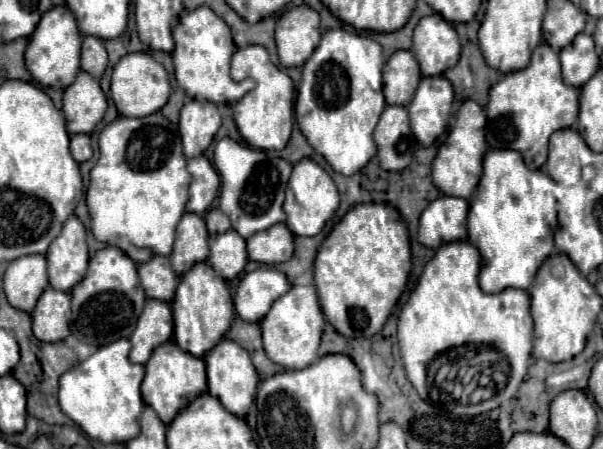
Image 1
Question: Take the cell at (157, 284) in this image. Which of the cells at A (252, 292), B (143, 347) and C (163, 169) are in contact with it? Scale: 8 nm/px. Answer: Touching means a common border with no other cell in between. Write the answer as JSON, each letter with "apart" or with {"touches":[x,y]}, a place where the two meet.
{"A":"apart","B":{"touches":[159,299]},"C":{"touches":[152,256]}}

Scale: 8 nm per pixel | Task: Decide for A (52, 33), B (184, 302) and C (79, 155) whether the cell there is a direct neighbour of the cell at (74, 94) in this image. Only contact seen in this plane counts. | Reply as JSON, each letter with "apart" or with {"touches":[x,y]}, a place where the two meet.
{"A":{"touches":[72,81]},"B":"apart","C":{"touches":[80,132]}}

